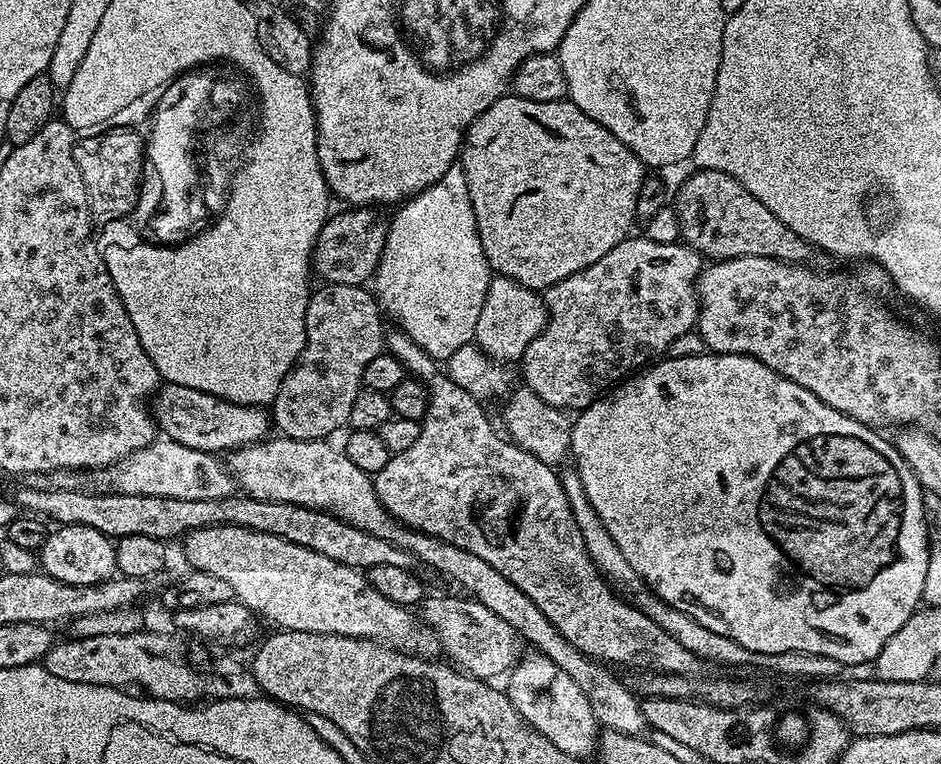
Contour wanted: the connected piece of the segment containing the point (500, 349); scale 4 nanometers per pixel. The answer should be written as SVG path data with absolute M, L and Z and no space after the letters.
M496 276L488 287L486 302L482 302L482 314L478 314L474 343L485 356L493 361L519 361L524 355L526 346L530 346L530 342L534 342L538 334L542 334L547 324L548 308L539 291L522 286L517 280Z

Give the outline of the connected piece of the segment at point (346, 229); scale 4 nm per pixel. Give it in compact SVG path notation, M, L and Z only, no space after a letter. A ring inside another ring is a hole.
M352 206L348 212L329 215L312 248L311 271L329 284L367 285L375 277L386 246L388 224L372 206Z

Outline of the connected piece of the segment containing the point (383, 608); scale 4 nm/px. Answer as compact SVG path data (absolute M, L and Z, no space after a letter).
M233 524L190 530L182 537L182 543L189 569L215 574L230 582L236 599L253 613L261 612L266 619L273 620L277 629L379 640L409 656L441 655L439 636L419 623L416 625L407 607L378 594L361 569L342 566L342 562L334 562L326 554L314 554L306 546L286 542L286 538L274 538L274 534Z

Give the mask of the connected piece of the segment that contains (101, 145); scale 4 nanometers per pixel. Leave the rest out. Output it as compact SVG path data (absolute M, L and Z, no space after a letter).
M114 126L98 134L85 135L77 139L74 158L88 196L89 219L93 225L108 224L122 216L131 215L137 206L140 184L145 171L145 141L128 126Z

